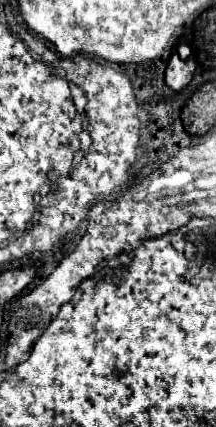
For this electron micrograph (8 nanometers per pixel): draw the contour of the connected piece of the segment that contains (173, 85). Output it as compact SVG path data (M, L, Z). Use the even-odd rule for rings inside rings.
M172 53L168 67L166 67L166 85L172 91L182 91L192 81L194 69L196 69L196 61L192 57L182 61L178 53Z

